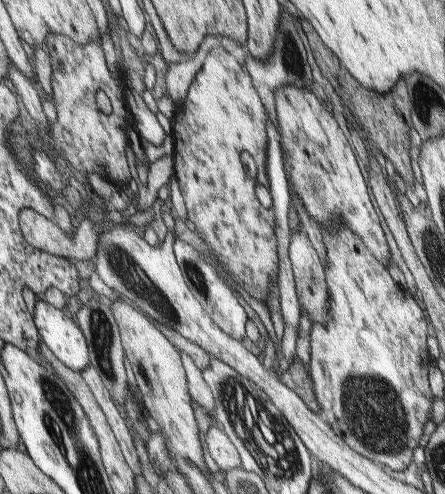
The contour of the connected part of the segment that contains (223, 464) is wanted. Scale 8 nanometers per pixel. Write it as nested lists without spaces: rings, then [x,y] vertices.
[[[211,424],[206,431],[205,448],[213,462],[223,472],[240,468],[240,459],[235,446],[216,424]]]

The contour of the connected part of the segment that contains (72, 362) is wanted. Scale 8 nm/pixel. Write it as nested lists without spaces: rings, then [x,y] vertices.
[[[39,298],[35,302],[33,317],[42,342],[66,368],[81,372],[93,362],[90,343],[83,339],[76,322],[60,309]]]

